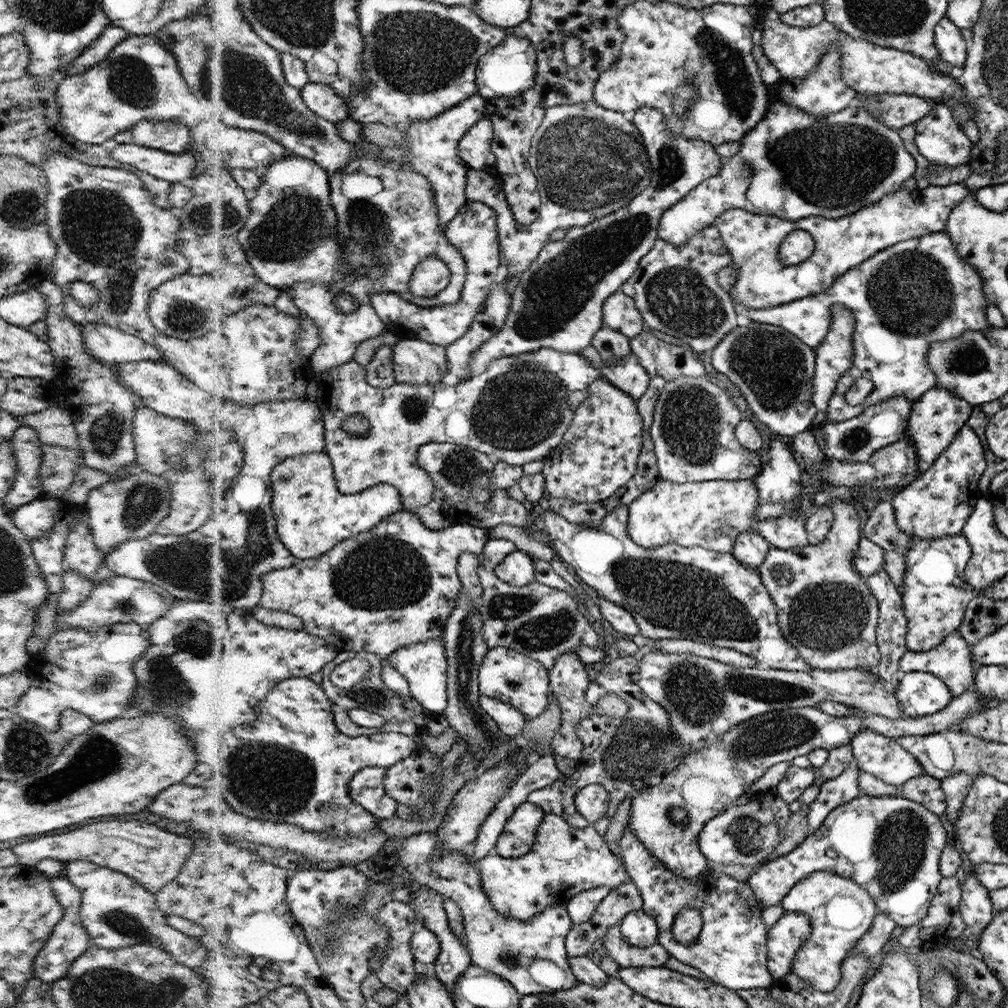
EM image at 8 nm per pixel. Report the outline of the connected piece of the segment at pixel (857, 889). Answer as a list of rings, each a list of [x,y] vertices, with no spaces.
[[[824,870],[813,872],[800,880],[780,905],[785,911],[808,916],[812,926],[812,935],[797,948],[792,961],[792,974],[796,974],[800,980],[806,980],[806,984],[814,986],[816,990],[834,990],[842,982],[844,958],[850,957],[850,952],[872,927],[872,920],[876,917],[875,898],[850,878]]]

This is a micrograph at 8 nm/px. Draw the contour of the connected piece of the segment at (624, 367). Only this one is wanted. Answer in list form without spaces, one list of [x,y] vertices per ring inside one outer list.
[[[630,352],[618,365],[603,365],[600,376],[606,378],[616,388],[623,389],[631,397],[639,398],[651,385],[651,376],[640,364],[639,357]]]

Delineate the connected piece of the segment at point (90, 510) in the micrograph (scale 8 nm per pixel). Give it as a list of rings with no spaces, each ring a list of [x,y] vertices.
[[[138,472],[126,480],[109,480],[88,493],[87,518],[96,548],[102,552],[103,564],[106,556],[124,540],[144,538],[157,531],[159,522],[166,518],[172,499],[172,486],[160,474]]]

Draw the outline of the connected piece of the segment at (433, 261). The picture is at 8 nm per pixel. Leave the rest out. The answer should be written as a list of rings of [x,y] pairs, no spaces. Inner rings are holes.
[[[432,255],[420,263],[414,279],[412,279],[412,292],[418,296],[438,296],[446,290],[452,282],[452,269],[446,261],[438,255]]]

